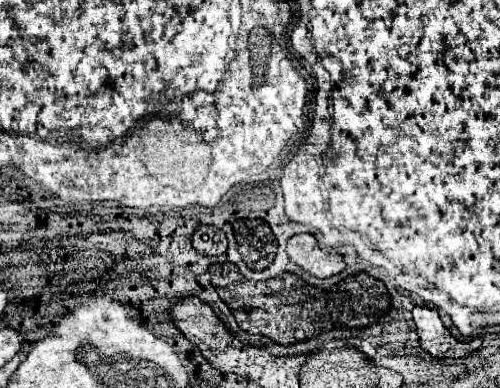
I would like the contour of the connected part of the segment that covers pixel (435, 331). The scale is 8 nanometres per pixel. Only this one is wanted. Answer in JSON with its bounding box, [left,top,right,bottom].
[412,307,482,357]

